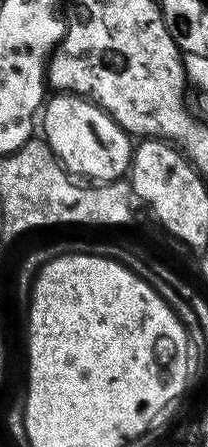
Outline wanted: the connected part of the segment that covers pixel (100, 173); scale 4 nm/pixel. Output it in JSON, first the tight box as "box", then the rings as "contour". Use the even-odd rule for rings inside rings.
{"box":[43,93,135,183],"contour":[[[57,93],[51,97],[43,105],[43,139],[57,160],[70,174],[93,183],[122,180],[129,172],[129,164],[133,162],[135,145],[130,134],[121,129],[119,123],[115,123],[115,119],[111,119],[111,115],[94,101],[79,97],[76,93]]]}

